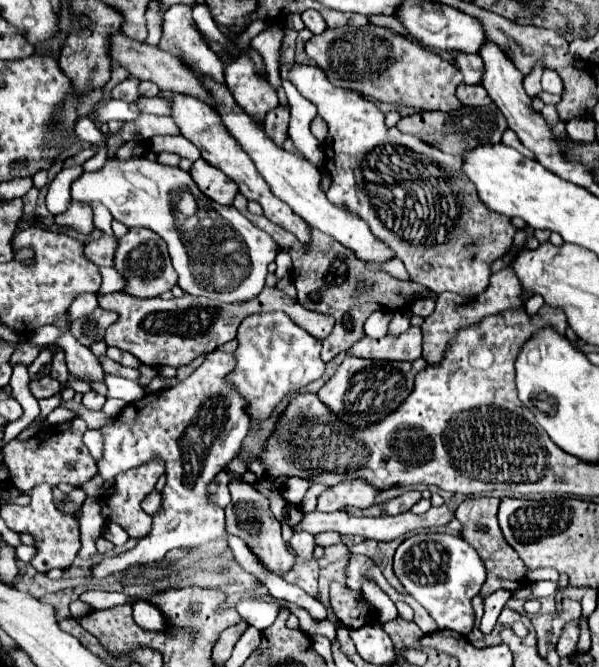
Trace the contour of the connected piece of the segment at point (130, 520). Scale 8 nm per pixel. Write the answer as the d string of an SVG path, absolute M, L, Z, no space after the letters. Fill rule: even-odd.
M151 460L149 464L143 464L143 466L135 468L135 470L127 470L127 472L117 474L115 492L111 496L99 500L105 522L119 524L131 538L145 538L149 534L149 528L151 528L151 518L141 510L141 502L155 488L155 484L157 484L157 480L159 480L159 476L163 472L165 472L163 464L159 460Z

